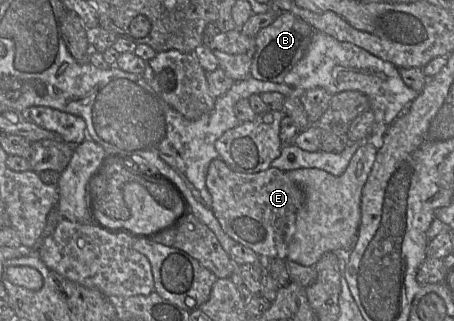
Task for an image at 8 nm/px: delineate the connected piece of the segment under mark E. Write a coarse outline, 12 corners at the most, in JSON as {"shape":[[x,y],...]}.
{"shape":[[216,158],[206,187],[230,238],[287,259],[303,188]]}

